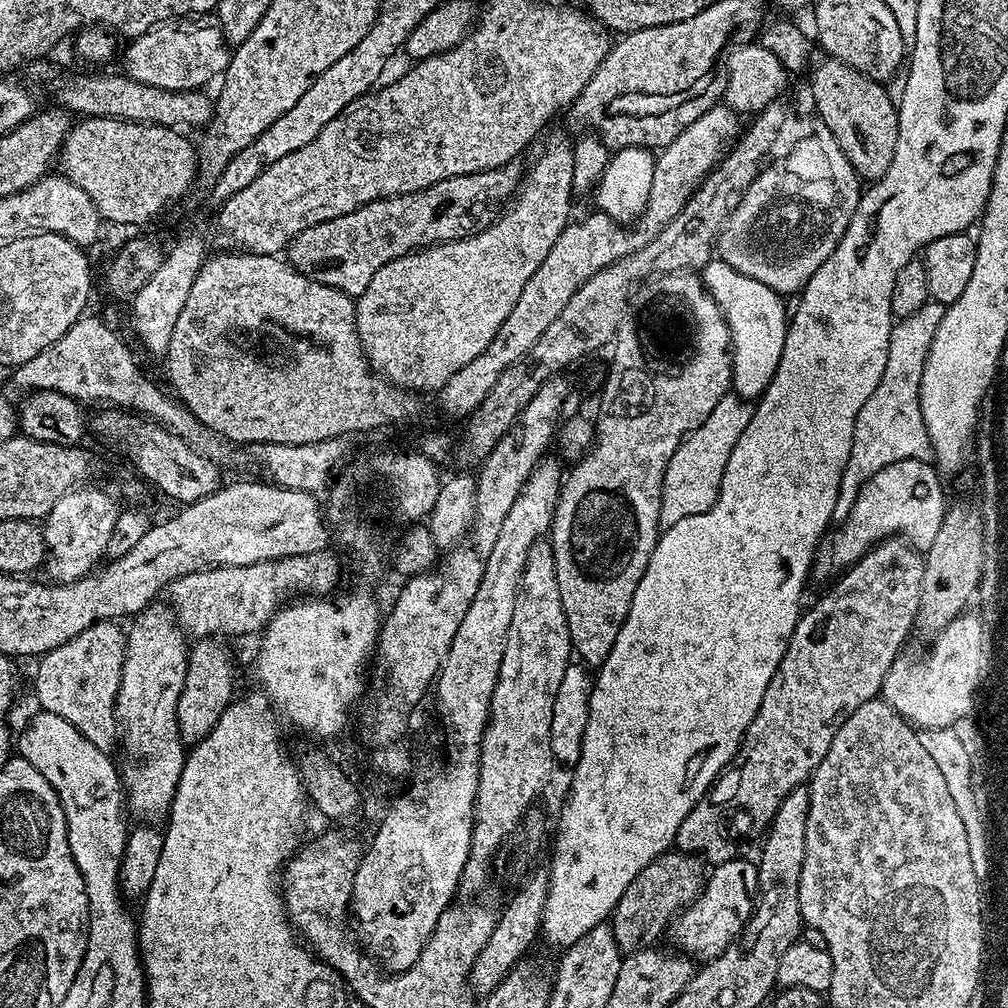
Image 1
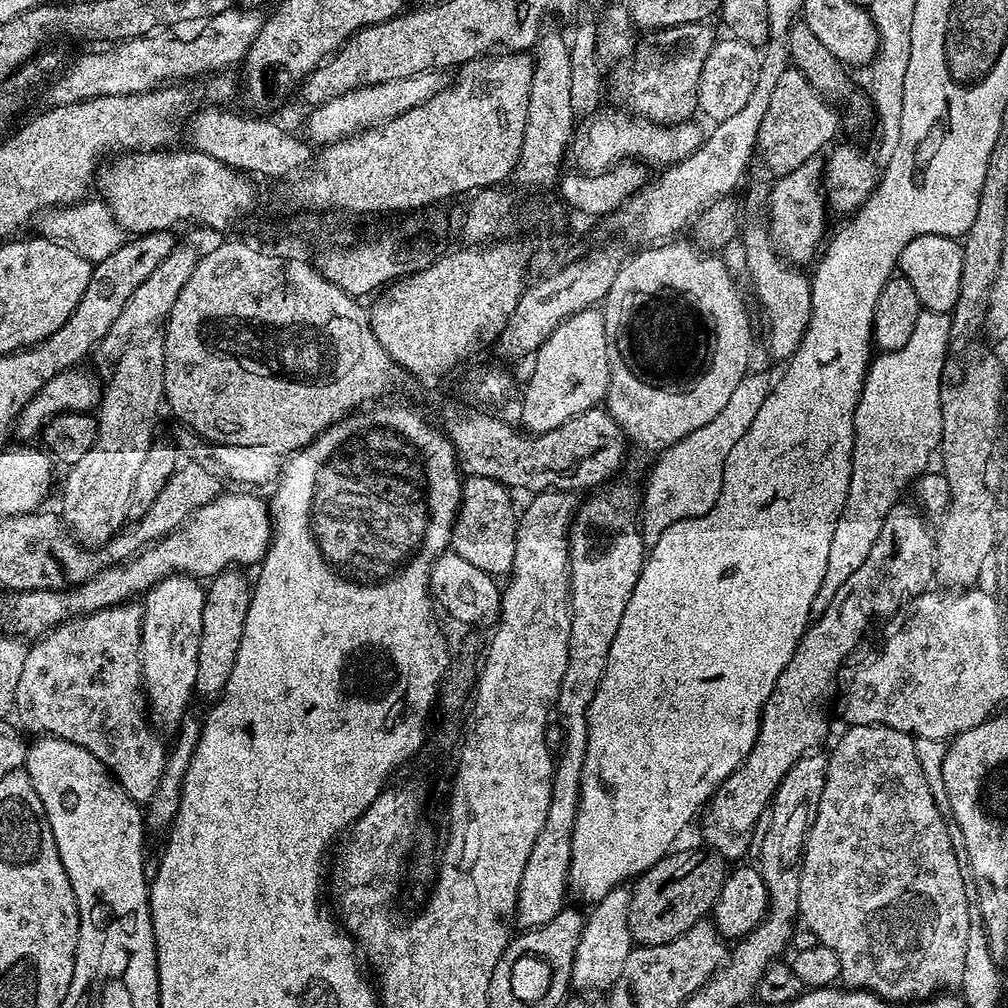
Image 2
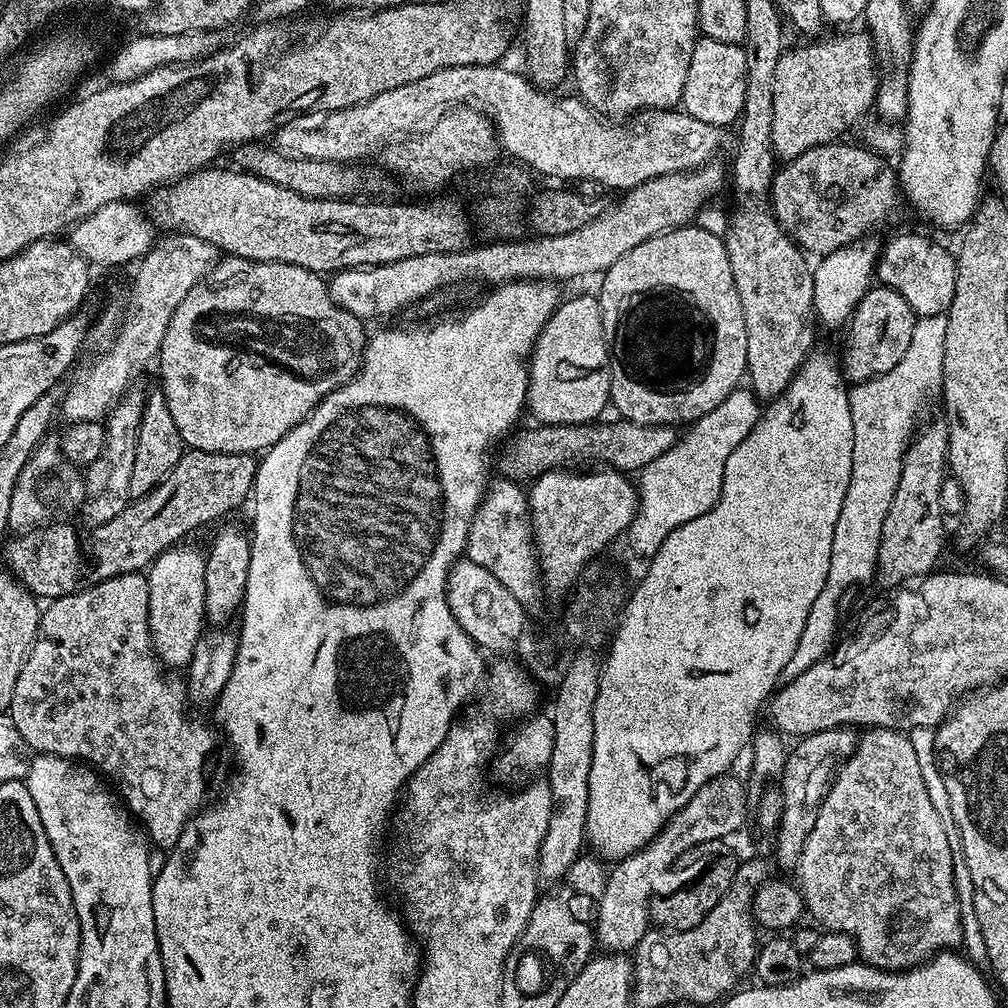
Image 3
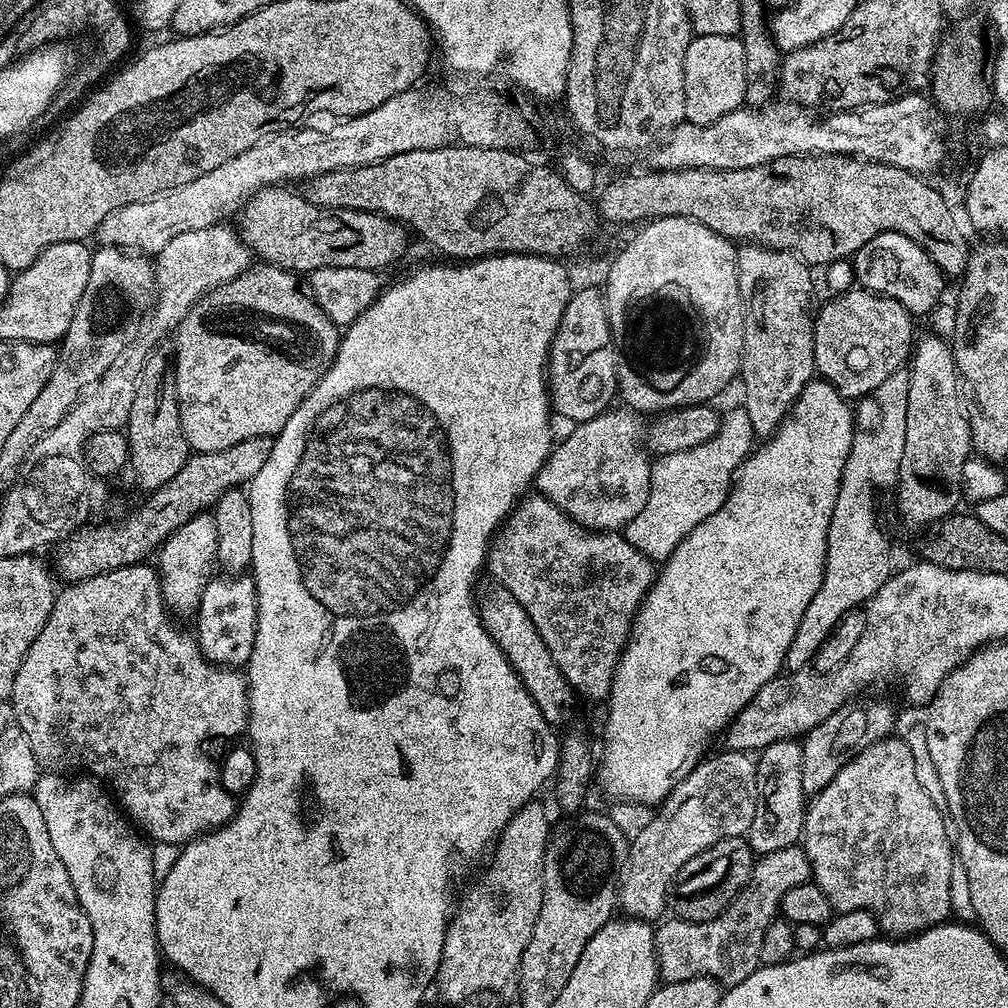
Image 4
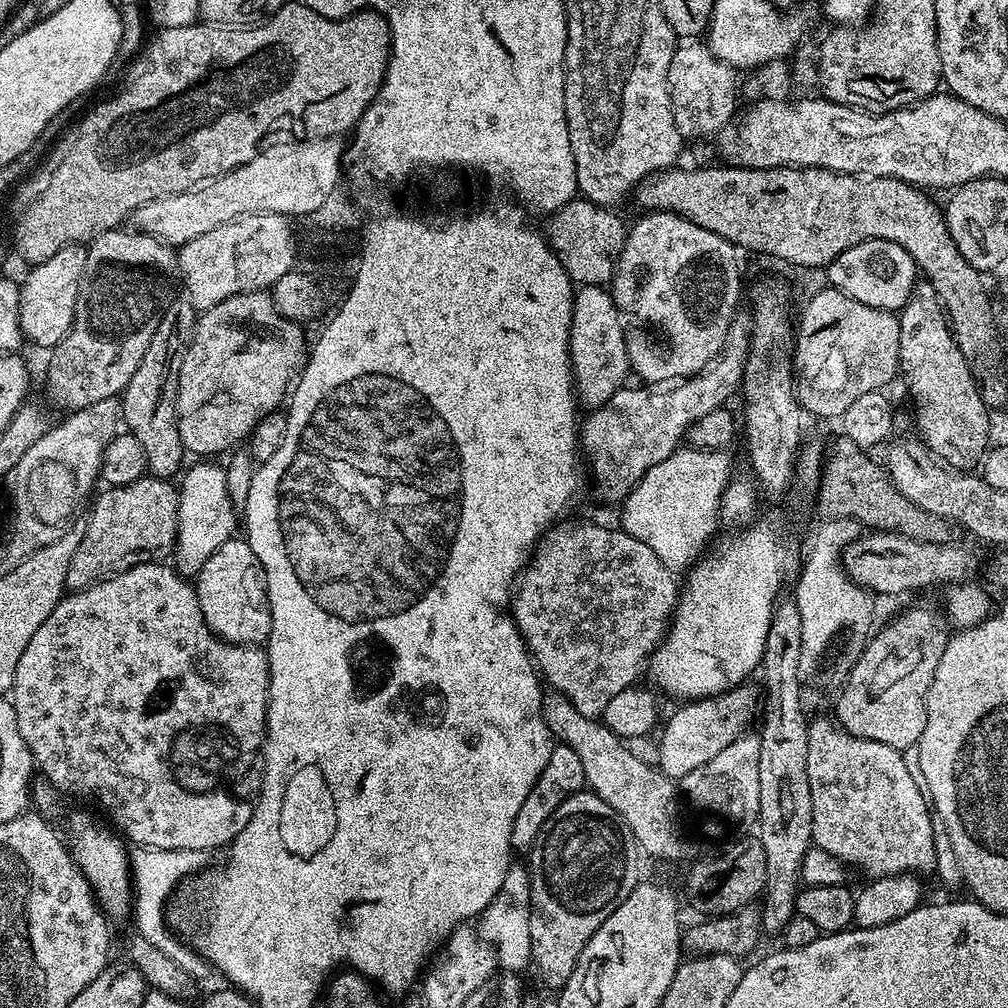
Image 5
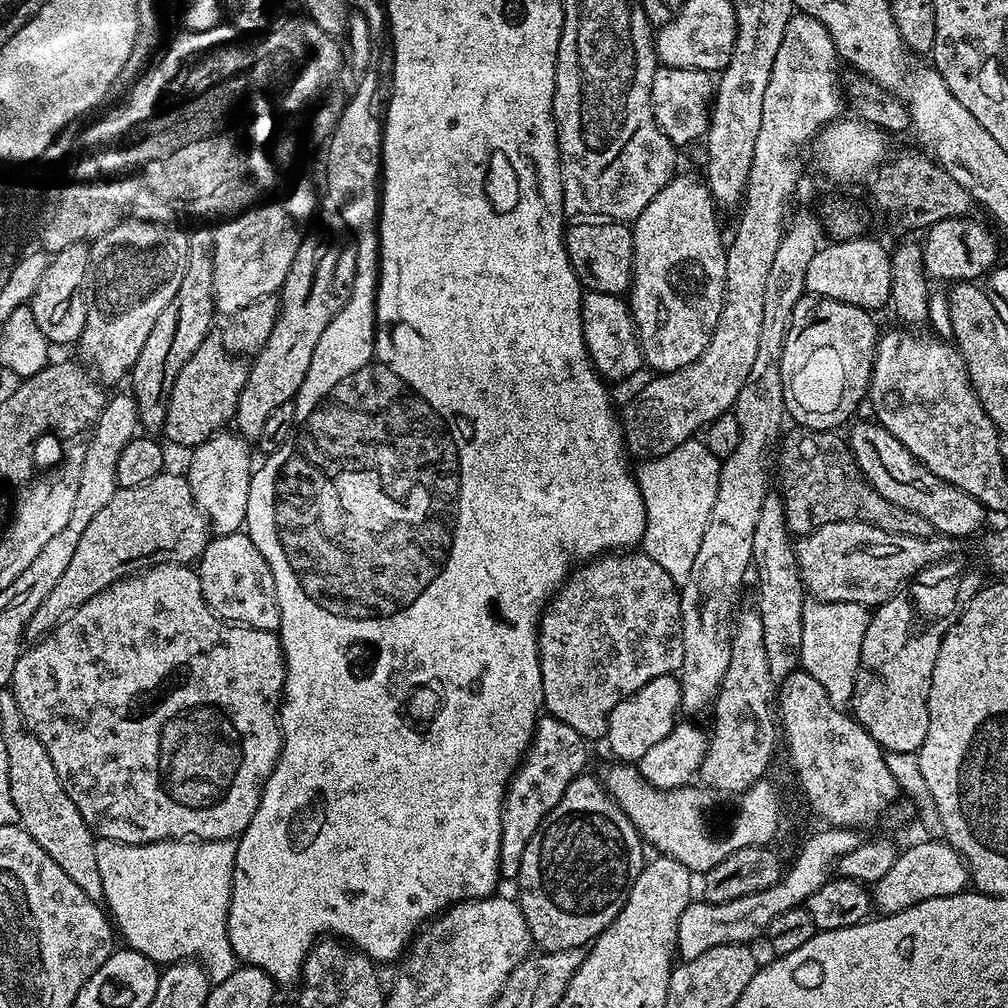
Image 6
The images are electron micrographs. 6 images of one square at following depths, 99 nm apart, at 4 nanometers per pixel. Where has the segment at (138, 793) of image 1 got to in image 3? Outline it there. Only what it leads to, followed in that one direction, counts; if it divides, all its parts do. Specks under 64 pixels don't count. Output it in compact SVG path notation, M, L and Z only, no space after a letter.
M181 542L166 549L147 569L148 625L152 646L161 664L169 669L183 669L194 654L194 646L206 628L204 603L206 602L205 553Z

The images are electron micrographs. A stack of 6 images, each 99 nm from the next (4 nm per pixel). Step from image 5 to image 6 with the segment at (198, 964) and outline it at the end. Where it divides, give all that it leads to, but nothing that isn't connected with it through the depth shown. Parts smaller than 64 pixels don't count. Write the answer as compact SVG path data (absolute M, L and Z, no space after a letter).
M159 840L153 844L97 843L98 869L102 878L106 911L115 931L127 947L146 954L157 966L194 960L207 970L212 984L226 982L238 966L228 933L228 911L232 897L232 875L236 861L236 840Z

